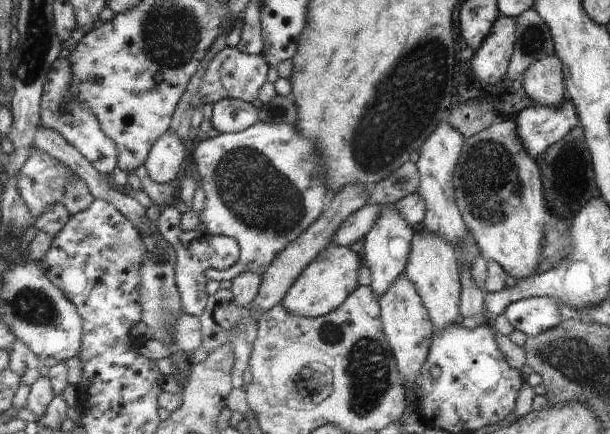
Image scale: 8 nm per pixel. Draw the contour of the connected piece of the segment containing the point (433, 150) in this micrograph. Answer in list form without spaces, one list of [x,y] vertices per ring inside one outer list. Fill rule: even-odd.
[[[448,122],[442,123],[422,143],[421,150],[418,152],[418,160],[415,163],[419,175],[416,193],[422,198],[426,208],[420,228],[424,229],[425,232],[432,232],[442,236],[449,241],[454,249],[456,244],[463,242],[463,239],[468,236],[468,229],[464,225],[455,204],[454,184],[451,178],[463,141],[464,137],[456,128],[452,127]]]

